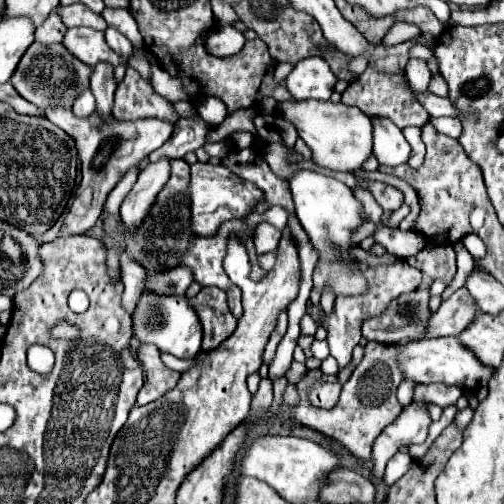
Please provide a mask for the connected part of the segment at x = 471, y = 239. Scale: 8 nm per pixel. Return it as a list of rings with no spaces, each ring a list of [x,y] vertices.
[[[469,234],[469,236],[465,236],[462,239],[463,244],[465,244],[465,248],[471,252],[471,256],[473,258],[483,258],[485,256],[485,252],[487,252],[487,248],[485,248],[485,242],[479,238],[479,236],[475,236],[475,234]]]

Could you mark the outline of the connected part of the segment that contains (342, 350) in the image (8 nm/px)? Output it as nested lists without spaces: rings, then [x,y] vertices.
[[[397,260],[397,264],[393,264],[393,266],[367,268],[365,276],[369,280],[369,292],[365,296],[339,296],[331,316],[325,316],[325,320],[321,322],[325,326],[325,330],[327,330],[327,342],[329,342],[333,358],[337,360],[339,370],[343,370],[351,362],[353,348],[361,340],[361,324],[365,320],[369,320],[369,318],[379,316],[381,312],[385,312],[385,308],[397,296],[401,296],[405,292],[413,292],[421,284],[421,272],[417,268],[413,268],[413,266],[409,266],[405,260]]]

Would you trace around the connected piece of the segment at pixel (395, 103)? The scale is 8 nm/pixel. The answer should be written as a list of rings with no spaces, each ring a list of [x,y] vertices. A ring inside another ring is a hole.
[[[367,68],[363,72],[363,76],[359,76],[357,80],[353,80],[349,84],[349,88],[343,92],[343,102],[347,106],[357,106],[361,108],[365,114],[369,114],[371,118],[373,116],[383,116],[383,118],[389,118],[393,120],[399,128],[405,128],[405,126],[423,126],[429,118],[428,112],[421,106],[413,94],[405,88],[403,80],[399,80],[399,76],[383,76],[379,72],[375,72],[373,68]],[[413,110],[415,110],[415,118],[413,118]],[[421,118],[421,122],[417,122]]]

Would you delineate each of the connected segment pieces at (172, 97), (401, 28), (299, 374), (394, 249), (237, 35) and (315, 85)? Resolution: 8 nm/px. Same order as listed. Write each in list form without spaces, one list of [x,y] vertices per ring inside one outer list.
[[[151,66],[151,84],[154,90],[161,96],[167,98],[169,102],[179,102],[179,100],[191,100],[189,94],[183,90],[183,84],[178,77],[172,77],[160,66]]]
[[[397,22],[390,29],[385,38],[383,38],[383,46],[393,46],[393,44],[399,44],[399,42],[405,42],[409,38],[415,38],[419,32],[417,26],[406,22]]]
[[[293,362],[291,368],[289,368],[289,372],[285,376],[291,380],[291,384],[297,384],[305,374],[307,374],[307,366],[299,364],[299,362]]]
[[[379,228],[375,234],[373,234],[375,242],[385,246],[387,252],[395,254],[397,258],[409,258],[409,256],[415,256],[417,252],[421,252],[425,246],[427,246],[427,240],[425,236],[421,234],[415,234],[415,232],[403,232],[399,228]]]
[[[217,26],[215,30],[209,32],[205,48],[209,54],[213,56],[233,56],[235,52],[239,52],[245,44],[245,36],[241,32],[237,32],[233,26]]]
[[[311,56],[297,62],[285,82],[295,100],[329,100],[337,84],[337,76],[321,56]]]

